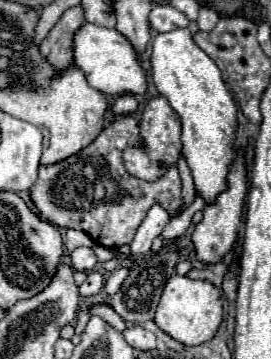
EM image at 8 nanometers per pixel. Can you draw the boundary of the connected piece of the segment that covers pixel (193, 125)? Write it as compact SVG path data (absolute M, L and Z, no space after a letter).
M175 28L171 32L157 34L153 38L153 52L151 52L151 78L155 88L159 90L161 96L165 96L171 104L171 108L179 114L183 132L181 132L181 142L183 142L183 156L191 168L195 188L199 196L203 196L205 202L213 202L219 192L227 188L227 172L229 164L233 160L233 138L235 138L235 126L237 126L237 106L233 102L231 92L225 88L225 82L221 78L221 72L217 64L195 44L189 28Z

